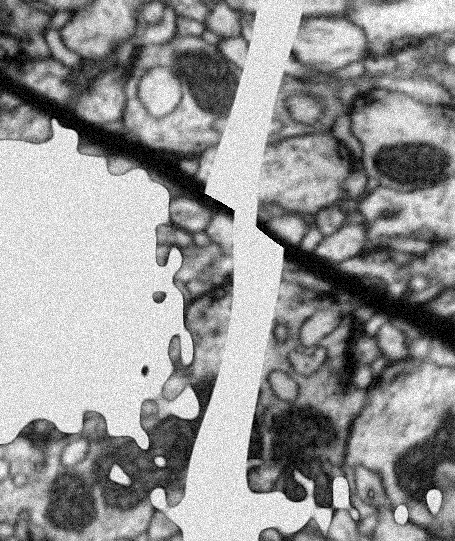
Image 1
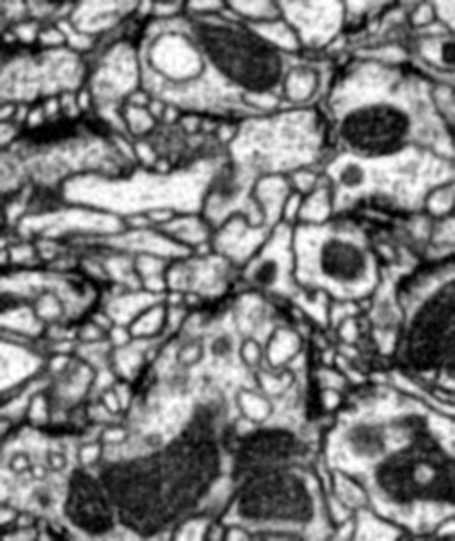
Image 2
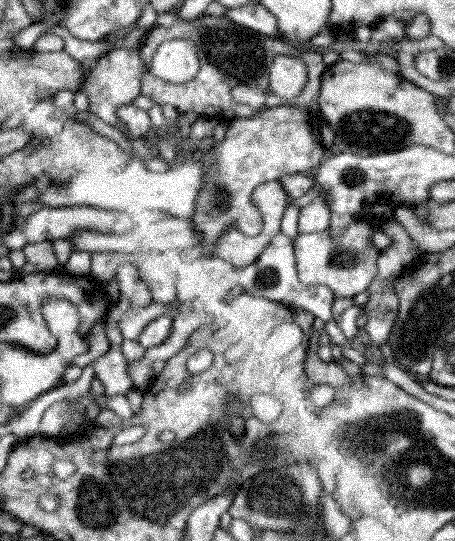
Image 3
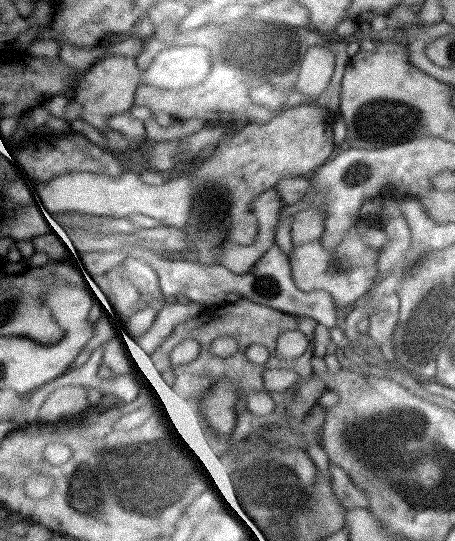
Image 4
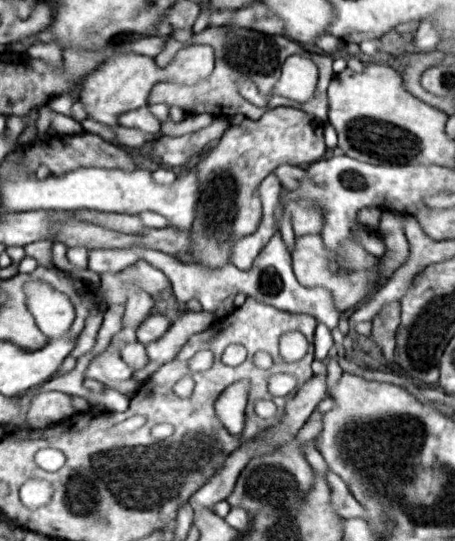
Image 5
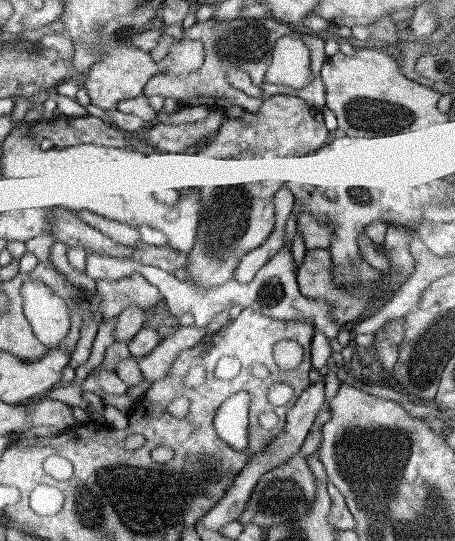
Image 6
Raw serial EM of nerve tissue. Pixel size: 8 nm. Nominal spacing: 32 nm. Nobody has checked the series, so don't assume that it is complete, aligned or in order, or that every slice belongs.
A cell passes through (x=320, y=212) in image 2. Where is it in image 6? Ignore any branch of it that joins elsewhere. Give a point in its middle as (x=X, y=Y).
(x=313, y=235)

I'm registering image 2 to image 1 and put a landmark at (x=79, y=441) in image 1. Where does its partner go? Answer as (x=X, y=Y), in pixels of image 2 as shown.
(x=93, y=445)

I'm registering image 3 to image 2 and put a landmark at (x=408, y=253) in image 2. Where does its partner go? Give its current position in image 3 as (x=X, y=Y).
(x=410, y=241)

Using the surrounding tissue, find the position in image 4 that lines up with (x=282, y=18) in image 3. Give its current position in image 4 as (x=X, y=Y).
(x=315, y=10)

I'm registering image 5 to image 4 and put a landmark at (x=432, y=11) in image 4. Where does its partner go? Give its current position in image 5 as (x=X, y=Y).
(x=425, y=39)

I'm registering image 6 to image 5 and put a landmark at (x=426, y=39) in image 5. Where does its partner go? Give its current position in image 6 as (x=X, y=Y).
(x=421, y=28)

